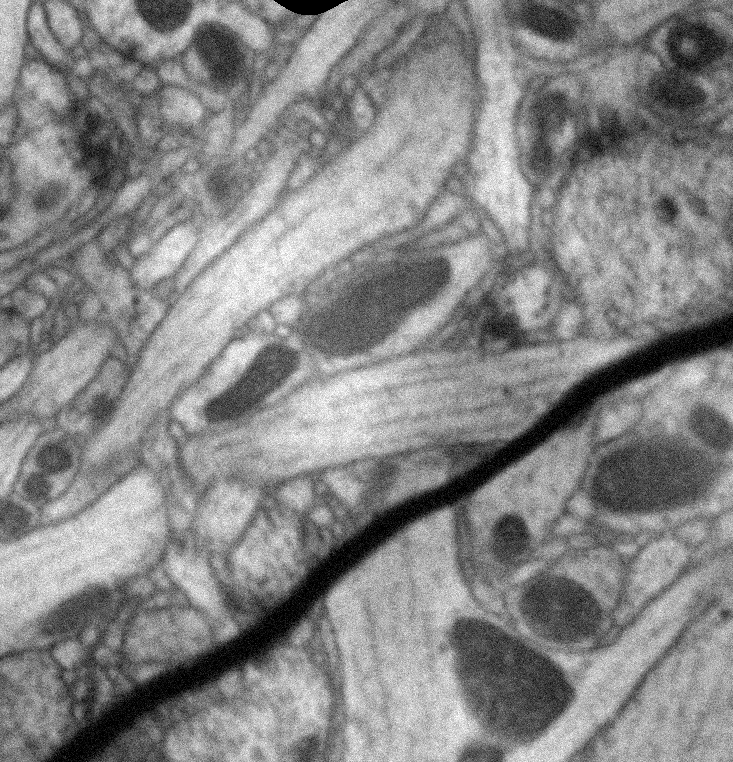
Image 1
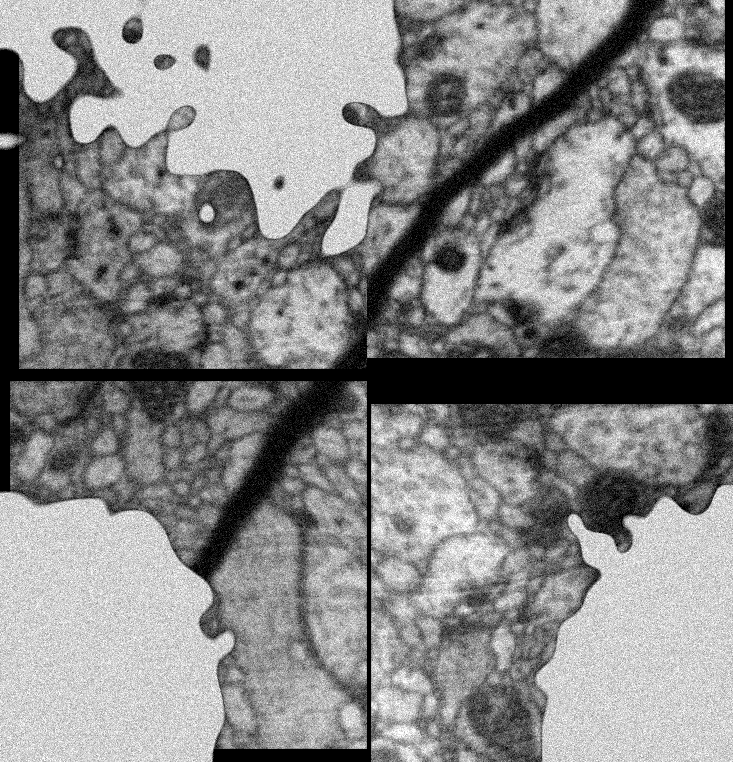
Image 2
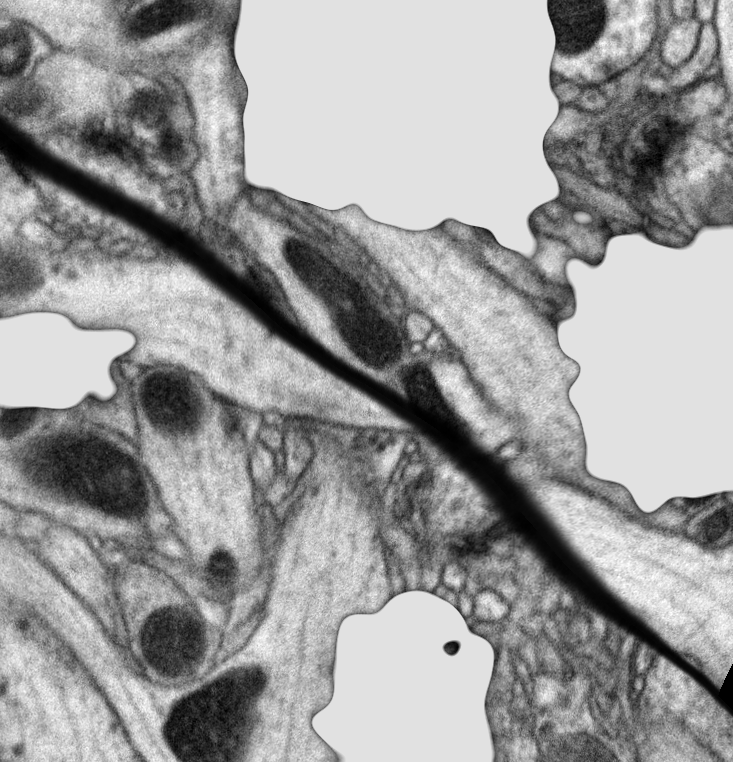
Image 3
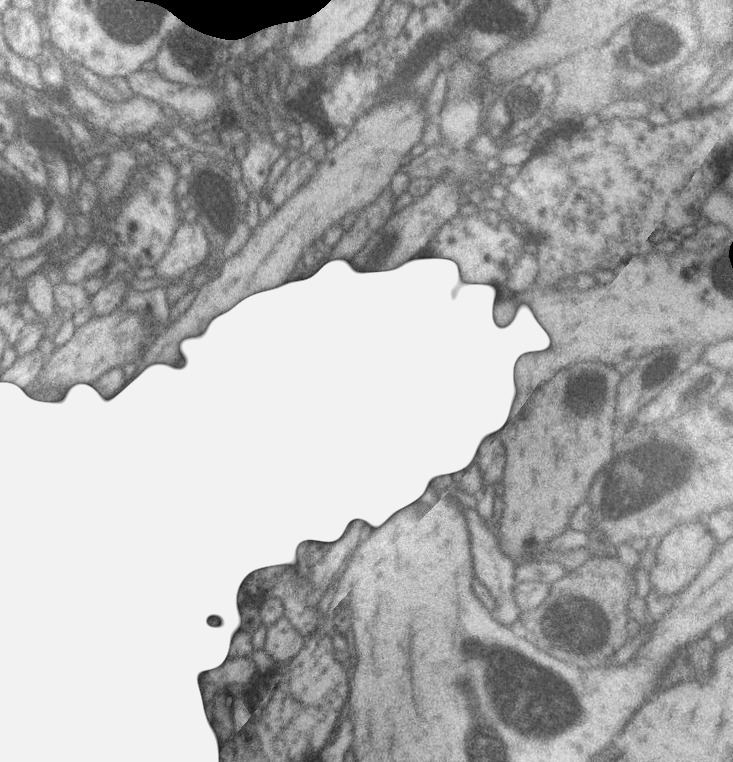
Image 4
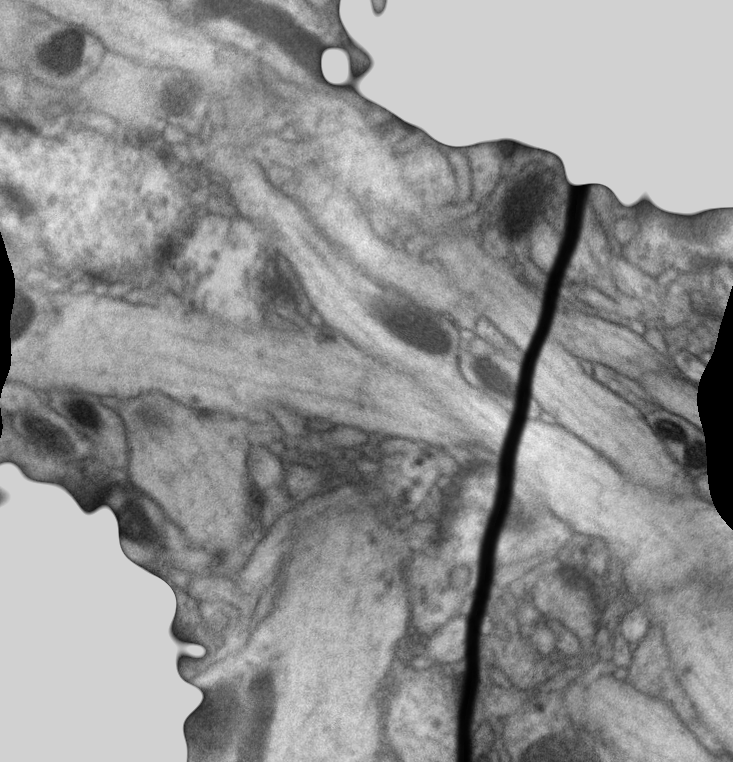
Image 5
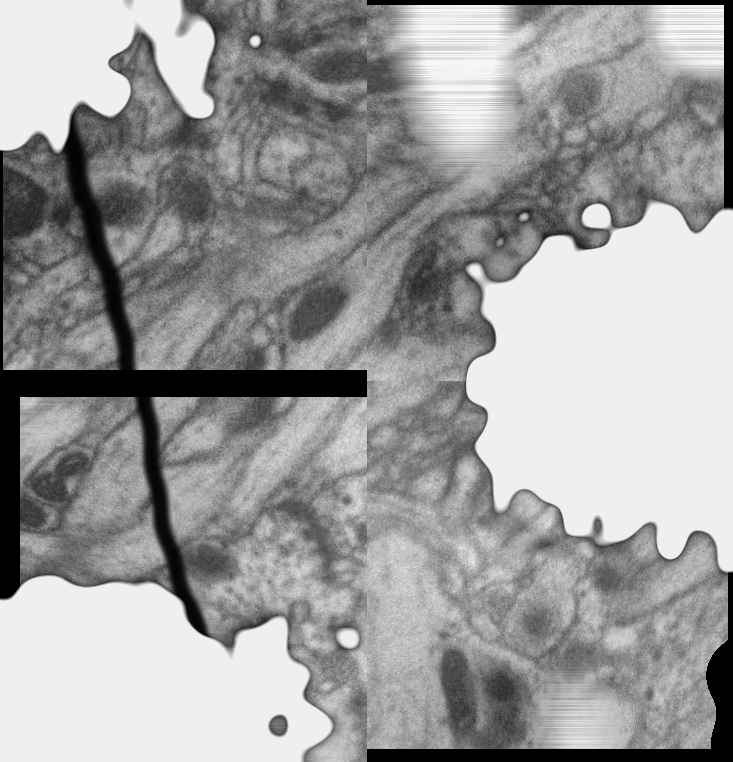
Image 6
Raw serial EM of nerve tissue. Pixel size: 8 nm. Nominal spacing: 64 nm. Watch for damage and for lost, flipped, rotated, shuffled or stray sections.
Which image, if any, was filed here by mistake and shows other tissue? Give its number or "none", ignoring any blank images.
2

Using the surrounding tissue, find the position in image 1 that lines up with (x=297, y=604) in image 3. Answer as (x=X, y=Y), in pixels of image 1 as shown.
(x=420, y=561)

